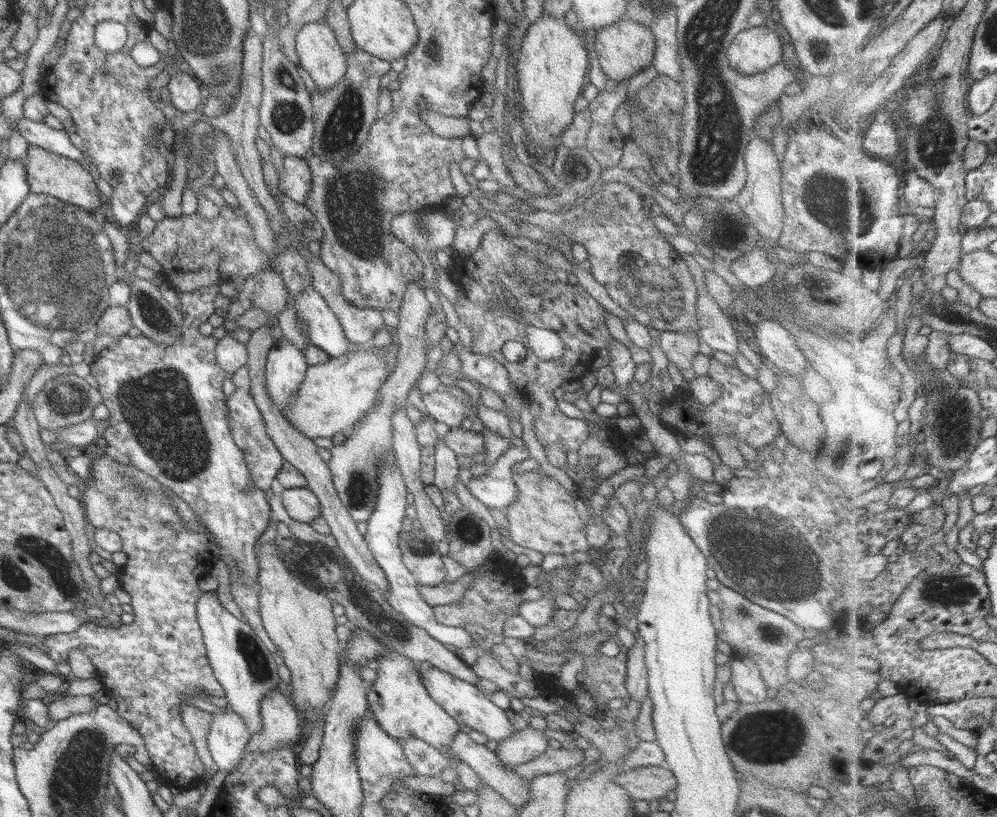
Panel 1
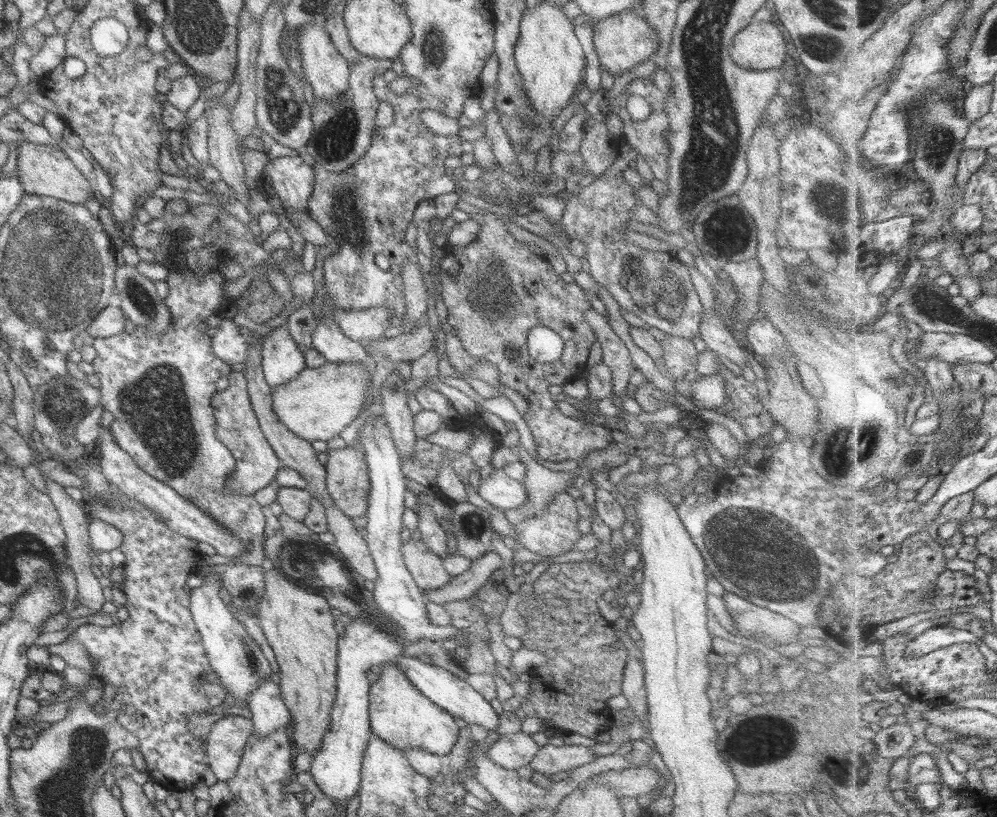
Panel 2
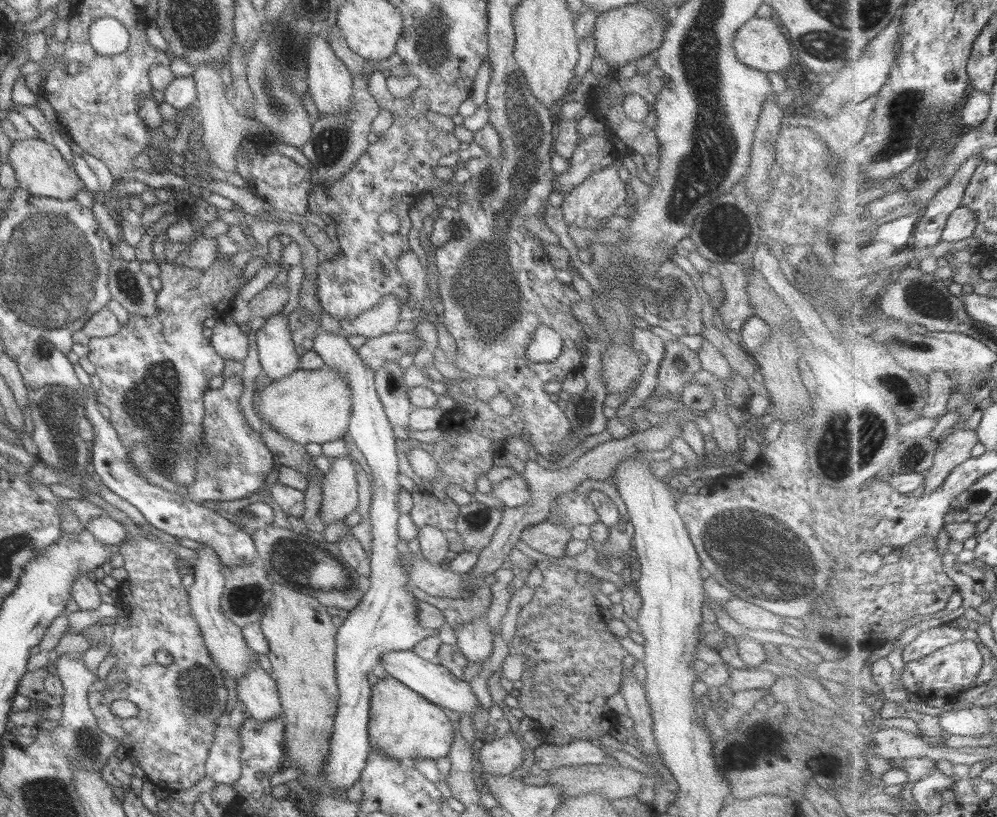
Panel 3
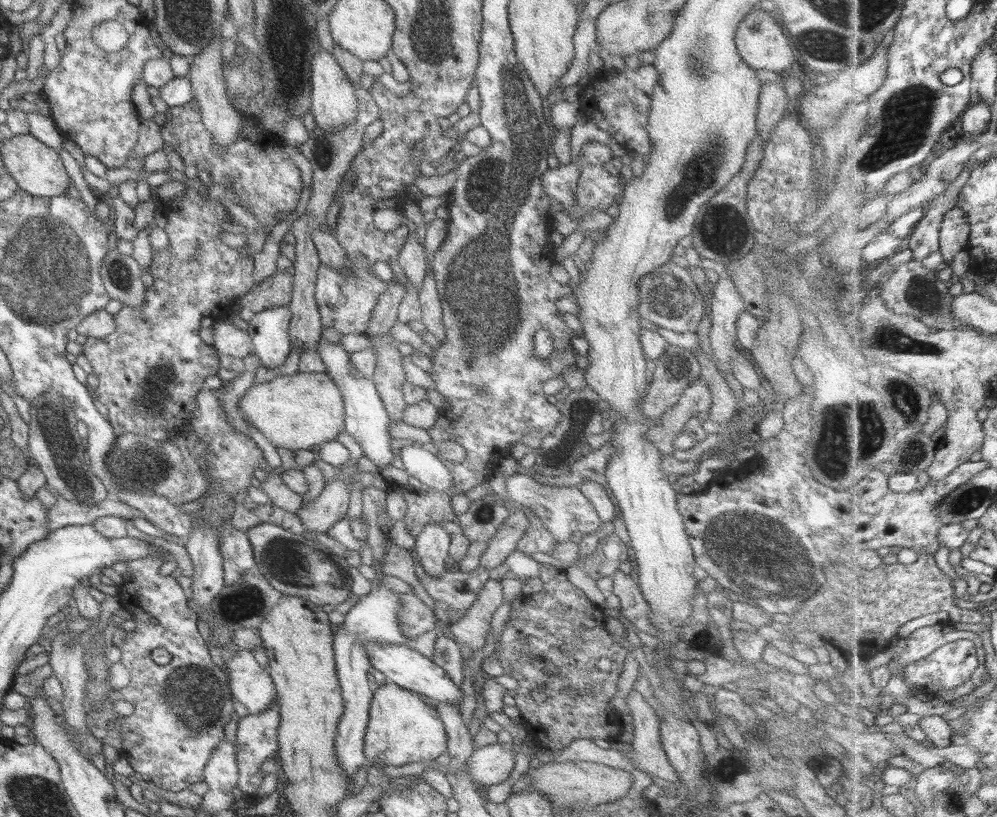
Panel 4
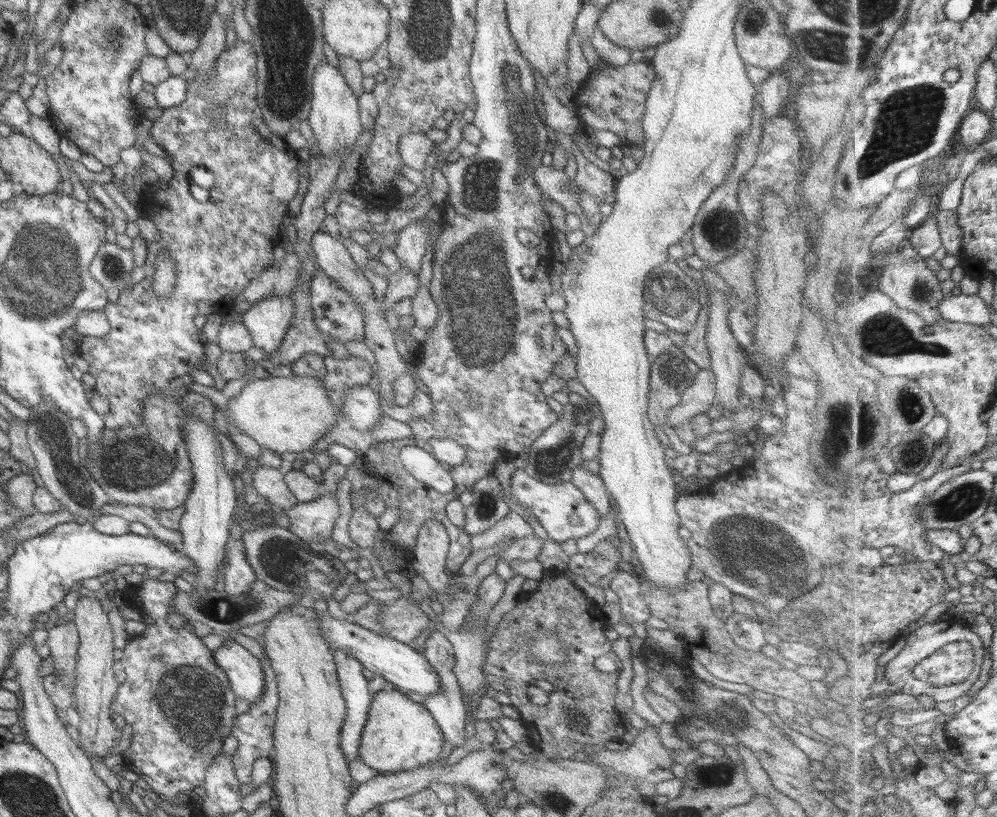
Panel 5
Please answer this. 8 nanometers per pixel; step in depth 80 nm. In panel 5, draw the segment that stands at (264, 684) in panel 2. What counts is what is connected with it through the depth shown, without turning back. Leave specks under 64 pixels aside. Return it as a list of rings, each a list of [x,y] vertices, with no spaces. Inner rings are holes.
[[[228,640],[211,654],[214,664],[225,674],[234,697],[245,700],[249,706],[257,702],[264,689],[259,660],[235,641]]]

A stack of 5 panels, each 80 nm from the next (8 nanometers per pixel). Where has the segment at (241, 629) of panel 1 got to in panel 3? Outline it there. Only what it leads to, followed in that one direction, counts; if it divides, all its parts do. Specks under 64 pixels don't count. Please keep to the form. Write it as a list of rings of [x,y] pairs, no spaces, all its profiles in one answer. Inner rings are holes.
[[[201,544],[201,549],[195,549],[197,563],[191,566],[189,572],[193,574],[193,583],[186,588],[188,607],[195,624],[199,627],[204,647],[209,652],[213,665],[219,669],[222,676],[227,674],[235,681],[249,673],[249,667],[256,664],[255,653],[245,644],[241,629],[229,619],[224,618],[220,609],[220,596],[224,587],[223,567],[217,560],[210,546]]]

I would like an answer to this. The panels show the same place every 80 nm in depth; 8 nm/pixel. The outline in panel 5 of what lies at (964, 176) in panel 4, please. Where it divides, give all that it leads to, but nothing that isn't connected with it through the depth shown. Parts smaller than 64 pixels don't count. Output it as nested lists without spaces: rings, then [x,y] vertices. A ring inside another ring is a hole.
[[[932,208],[928,217],[908,233],[908,242],[923,259],[933,256],[943,245],[937,211]]]

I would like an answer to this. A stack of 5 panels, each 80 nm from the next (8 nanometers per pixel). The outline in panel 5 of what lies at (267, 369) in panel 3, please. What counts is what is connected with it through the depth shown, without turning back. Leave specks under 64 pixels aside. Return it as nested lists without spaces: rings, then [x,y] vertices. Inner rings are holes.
[[[270,296],[241,315],[241,322],[250,334],[252,346],[263,350],[264,358],[279,348],[293,316],[292,310],[290,296]]]

